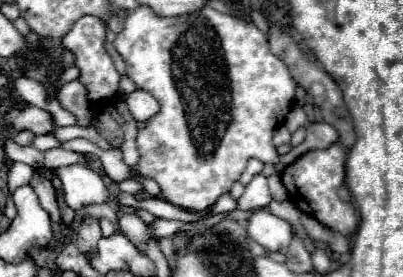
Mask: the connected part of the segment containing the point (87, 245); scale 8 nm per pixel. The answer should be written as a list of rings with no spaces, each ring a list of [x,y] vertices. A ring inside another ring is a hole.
[[[86,218],[86,220],[82,222],[80,232],[78,232],[78,240],[76,240],[78,248],[80,248],[86,256],[90,256],[90,254],[94,254],[94,250],[96,250],[96,246],[98,246],[98,238],[102,238],[102,232],[100,232],[98,222],[96,222],[94,218]]]

